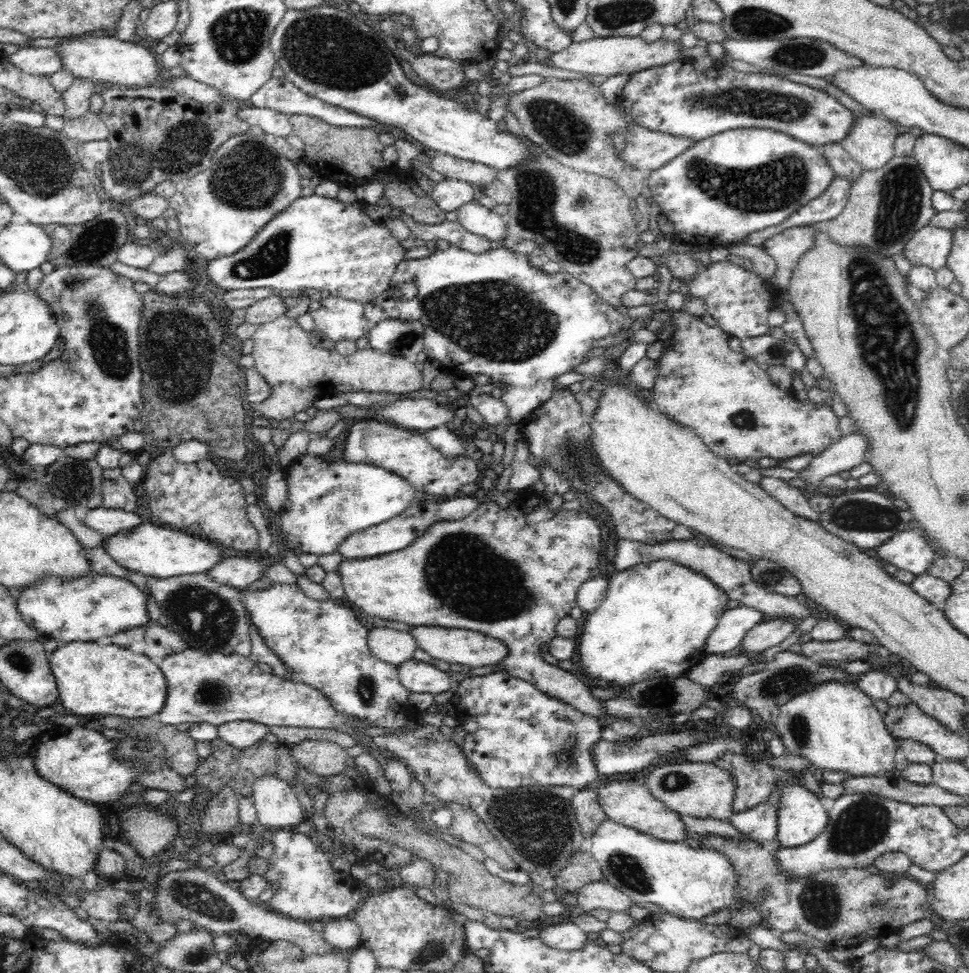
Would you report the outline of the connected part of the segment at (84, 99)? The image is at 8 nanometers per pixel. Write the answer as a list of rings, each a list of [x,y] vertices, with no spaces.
[[[76,77],[72,81],[70,88],[63,92],[66,112],[64,118],[66,121],[88,114],[90,99],[97,91],[96,83],[93,80]]]

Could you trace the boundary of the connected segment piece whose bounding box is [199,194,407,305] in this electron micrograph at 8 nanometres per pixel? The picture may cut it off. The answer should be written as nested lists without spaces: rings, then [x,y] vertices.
[[[311,195],[298,198],[286,210],[259,231],[254,240],[244,246],[238,254],[224,259],[208,261],[206,268],[199,271],[200,276],[209,285],[220,286],[224,290],[246,290],[248,288],[272,289],[276,293],[287,291],[289,294],[301,294],[302,288],[313,288],[313,292],[328,290],[332,296],[372,303],[384,290],[388,290],[390,280],[397,267],[406,260],[406,249],[390,233],[389,226],[372,222],[362,206],[367,202],[342,204],[336,197]]]

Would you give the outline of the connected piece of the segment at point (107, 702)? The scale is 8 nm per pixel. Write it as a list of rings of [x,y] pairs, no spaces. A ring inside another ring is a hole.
[[[70,642],[58,646],[49,658],[49,667],[56,677],[58,692],[64,708],[79,714],[102,714],[104,716],[120,716],[129,719],[148,719],[158,714],[165,706],[166,677],[159,665],[150,657],[134,653],[128,647],[108,644],[101,646],[96,642]]]

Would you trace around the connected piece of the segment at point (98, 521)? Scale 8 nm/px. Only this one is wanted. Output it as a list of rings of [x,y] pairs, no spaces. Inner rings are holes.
[[[100,505],[90,509],[83,524],[106,538],[122,535],[140,527],[143,519],[138,513]]]

